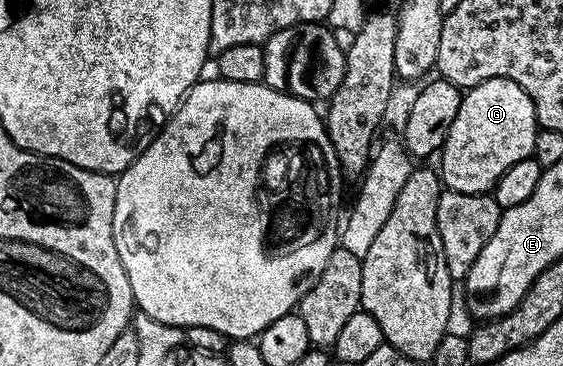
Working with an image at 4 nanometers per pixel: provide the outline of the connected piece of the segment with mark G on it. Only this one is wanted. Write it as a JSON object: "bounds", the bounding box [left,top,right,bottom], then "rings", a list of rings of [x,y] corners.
{"bounds":[440,79,539,195],"rings":[[[489,79],[469,88],[440,152],[440,178],[445,190],[473,195],[493,192],[499,177],[516,161],[533,156],[539,130],[532,97],[516,81]]]}

